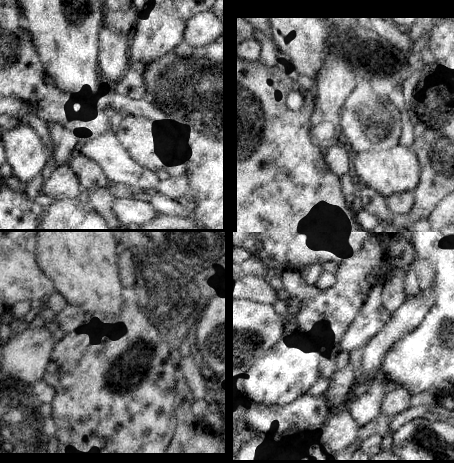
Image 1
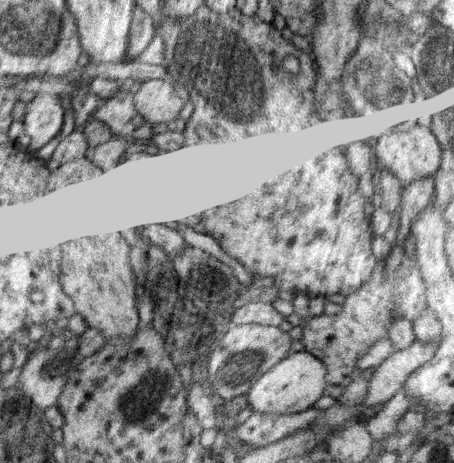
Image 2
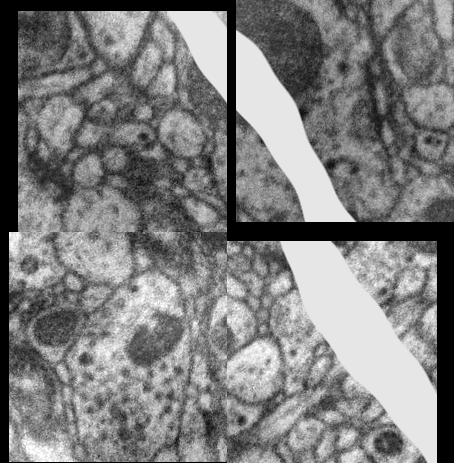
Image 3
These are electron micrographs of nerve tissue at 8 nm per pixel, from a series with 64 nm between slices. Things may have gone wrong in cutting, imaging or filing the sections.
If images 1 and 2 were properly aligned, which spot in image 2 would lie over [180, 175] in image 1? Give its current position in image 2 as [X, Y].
[183, 135]

